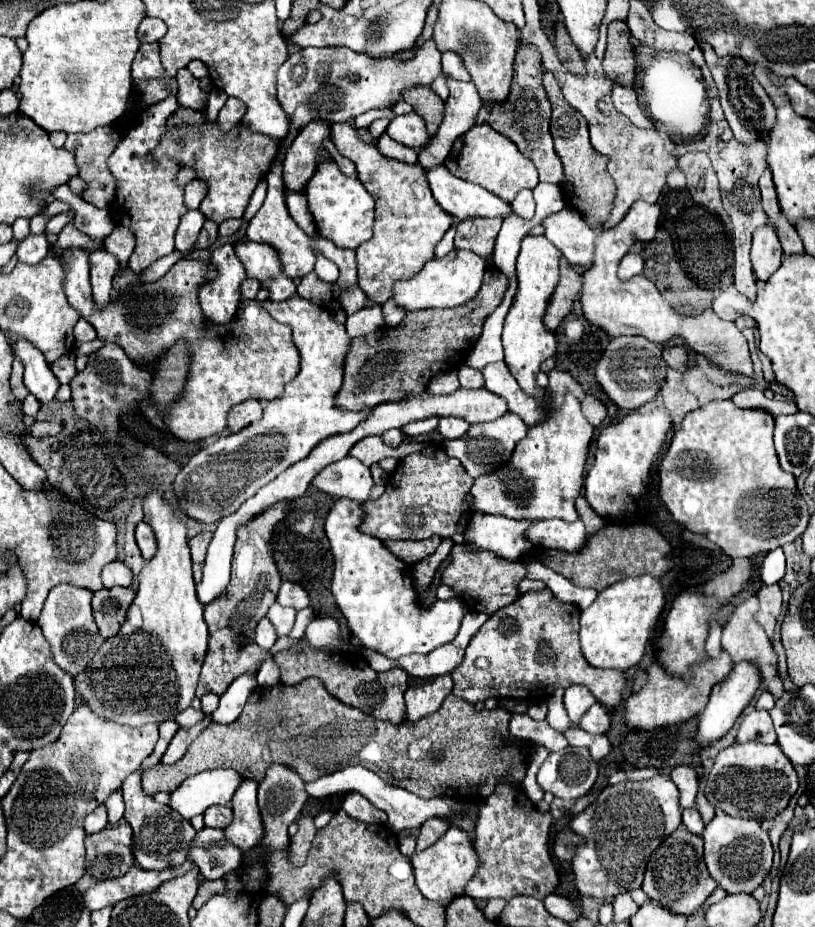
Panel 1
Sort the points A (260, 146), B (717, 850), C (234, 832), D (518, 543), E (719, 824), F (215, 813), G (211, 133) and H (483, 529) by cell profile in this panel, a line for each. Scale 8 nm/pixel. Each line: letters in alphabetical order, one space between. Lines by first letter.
A G
B E
C
D H
F

